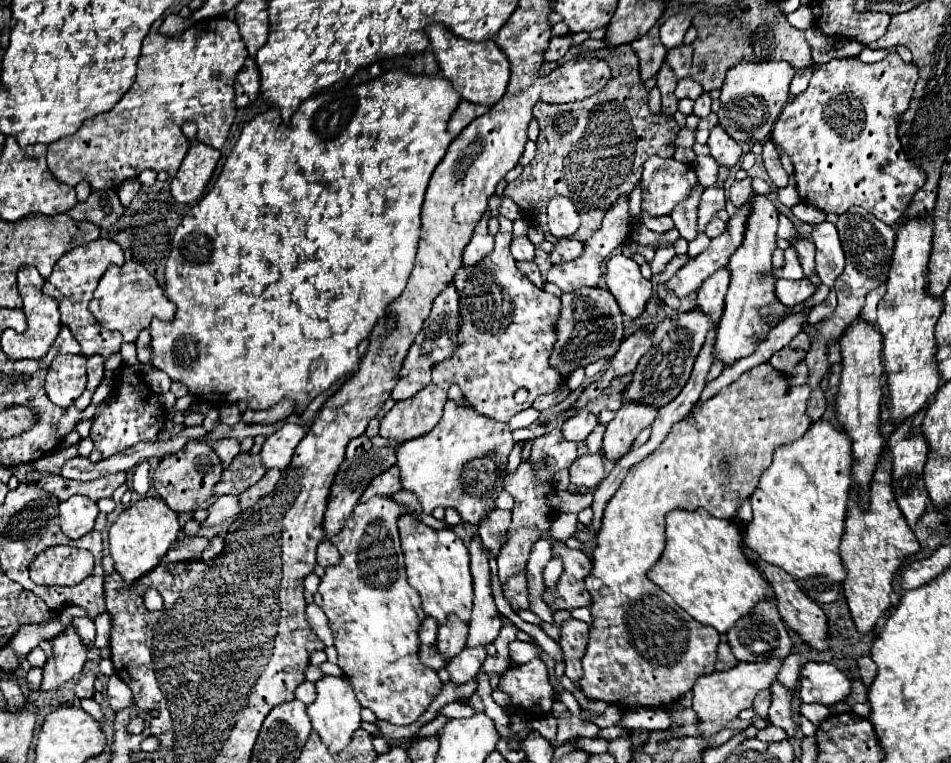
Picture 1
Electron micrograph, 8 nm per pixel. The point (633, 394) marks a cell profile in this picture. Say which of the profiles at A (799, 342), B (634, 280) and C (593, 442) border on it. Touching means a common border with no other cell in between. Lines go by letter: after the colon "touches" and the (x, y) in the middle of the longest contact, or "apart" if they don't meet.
A: apart
B: apart
C: apart

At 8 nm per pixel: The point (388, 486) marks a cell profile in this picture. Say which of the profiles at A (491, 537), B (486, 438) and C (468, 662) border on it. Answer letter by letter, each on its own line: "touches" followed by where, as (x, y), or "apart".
A: apart
B: touches (398, 476)
C: apart

